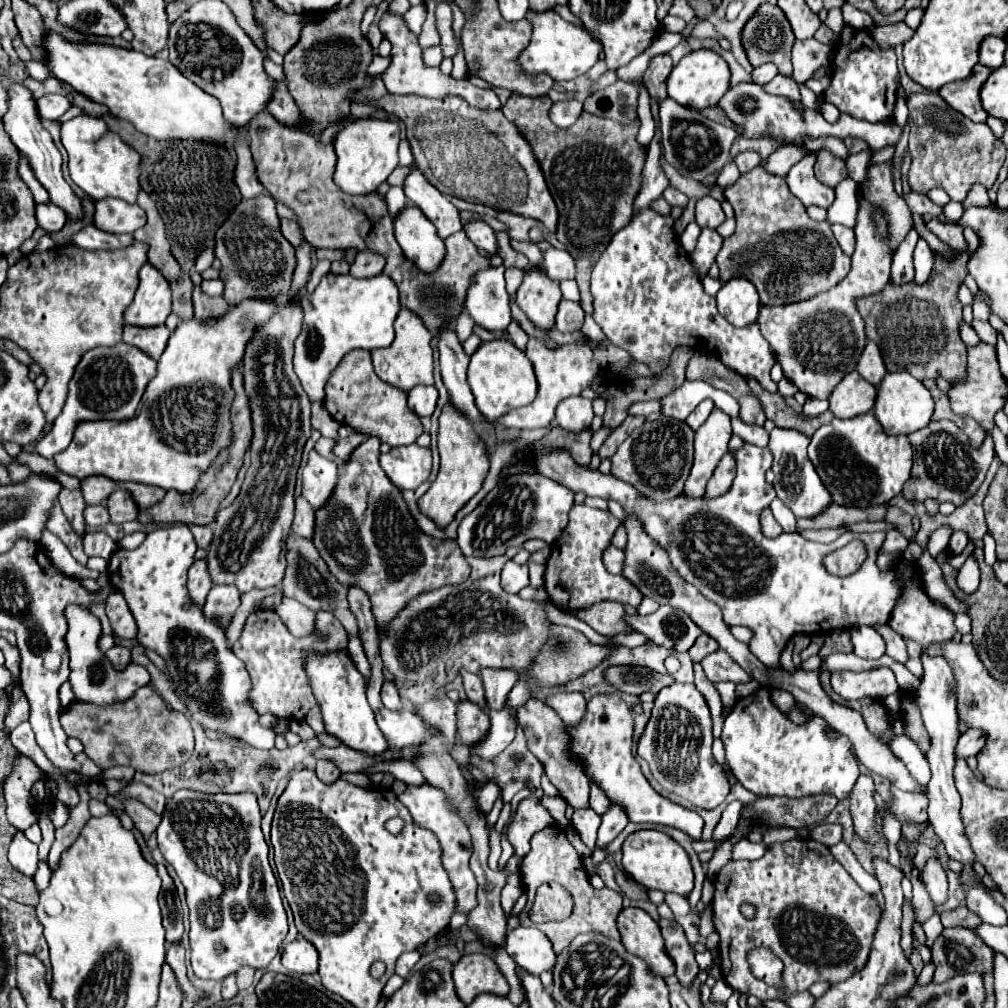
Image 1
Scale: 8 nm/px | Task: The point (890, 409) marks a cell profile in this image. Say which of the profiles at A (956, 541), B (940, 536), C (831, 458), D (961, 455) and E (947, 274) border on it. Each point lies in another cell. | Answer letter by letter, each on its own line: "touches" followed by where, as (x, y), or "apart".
A: apart
B: apart
C: touches (882, 427)
D: touches (919, 428)
E: touches (906, 372)

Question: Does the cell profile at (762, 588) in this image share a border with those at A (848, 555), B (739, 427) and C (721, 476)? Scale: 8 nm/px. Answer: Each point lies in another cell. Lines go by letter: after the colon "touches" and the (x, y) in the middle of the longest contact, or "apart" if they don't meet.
A: touches (842, 547)
B: touches (756, 445)
C: touches (732, 480)

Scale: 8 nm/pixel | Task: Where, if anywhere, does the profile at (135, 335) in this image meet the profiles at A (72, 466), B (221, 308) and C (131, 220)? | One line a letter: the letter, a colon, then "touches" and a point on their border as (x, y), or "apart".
A: touches (165, 346)
B: apart
C: apart

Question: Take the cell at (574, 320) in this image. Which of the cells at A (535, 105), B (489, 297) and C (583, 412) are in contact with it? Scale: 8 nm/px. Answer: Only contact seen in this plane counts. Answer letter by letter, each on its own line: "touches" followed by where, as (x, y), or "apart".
A: touches (582, 308)
B: apart
C: apart

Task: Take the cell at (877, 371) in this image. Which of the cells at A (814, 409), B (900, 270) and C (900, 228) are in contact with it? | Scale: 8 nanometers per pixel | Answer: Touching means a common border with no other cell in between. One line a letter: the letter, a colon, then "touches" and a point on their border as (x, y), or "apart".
A: apart
B: apart
C: touches (860, 355)

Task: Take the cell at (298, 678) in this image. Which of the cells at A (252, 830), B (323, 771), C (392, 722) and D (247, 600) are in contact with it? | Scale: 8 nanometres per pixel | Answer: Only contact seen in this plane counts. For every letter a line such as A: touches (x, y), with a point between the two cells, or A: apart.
A: apart
B: apart
C: apart
D: touches (244, 626)

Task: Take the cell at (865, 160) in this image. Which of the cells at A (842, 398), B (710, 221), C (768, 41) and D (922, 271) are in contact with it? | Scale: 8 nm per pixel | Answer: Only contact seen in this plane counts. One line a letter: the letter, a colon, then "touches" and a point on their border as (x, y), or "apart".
A: apart
B: apart
C: apart
D: apart

